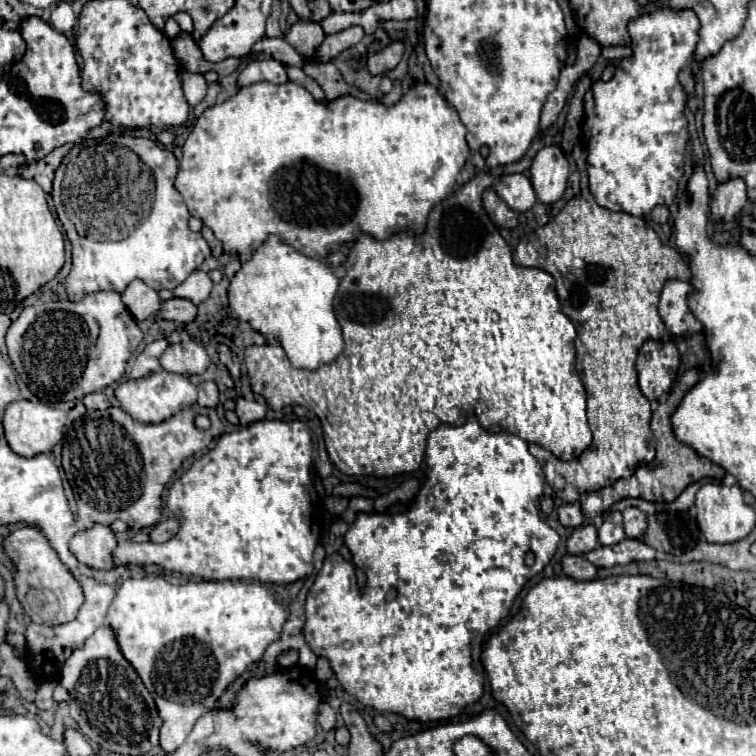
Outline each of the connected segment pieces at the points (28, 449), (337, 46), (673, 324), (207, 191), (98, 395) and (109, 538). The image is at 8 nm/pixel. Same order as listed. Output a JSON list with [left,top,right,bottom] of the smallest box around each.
[[4,400,66,456],[314,26,364,60],[658,280,702,334],[176,80,472,258],[82,390,110,410],[70,524,116,570]]

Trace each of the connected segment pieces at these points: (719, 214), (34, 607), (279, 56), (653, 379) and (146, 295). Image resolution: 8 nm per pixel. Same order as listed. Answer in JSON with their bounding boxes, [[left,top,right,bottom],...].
[[712,176,748,220],[4,526,84,624],[256,38,306,68],[636,340,680,402],[122,280,162,322]]

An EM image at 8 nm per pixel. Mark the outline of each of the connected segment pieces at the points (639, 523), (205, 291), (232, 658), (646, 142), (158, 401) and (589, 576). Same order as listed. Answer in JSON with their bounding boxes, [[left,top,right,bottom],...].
[[622,508,646,538],[174,270,212,306],[106,564,290,754],[584,6,700,216],[116,372,196,424],[562,554,598,580]]

